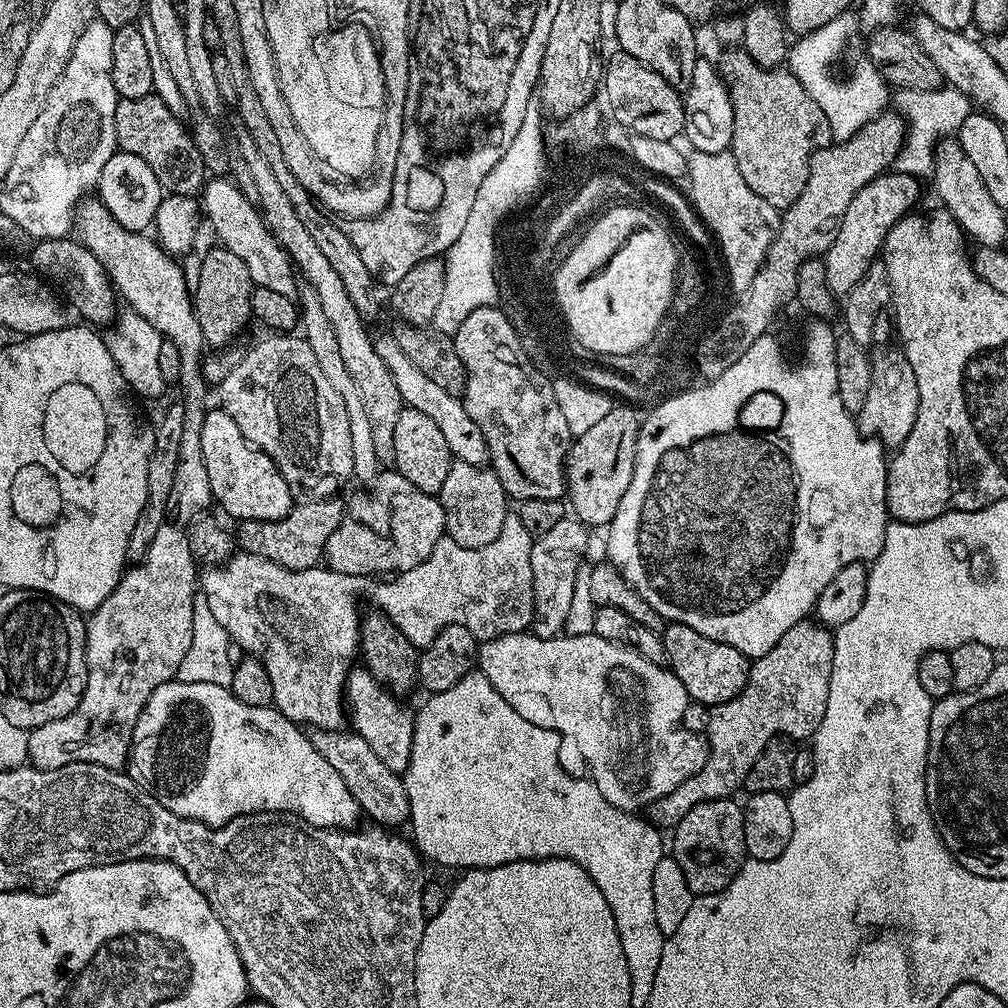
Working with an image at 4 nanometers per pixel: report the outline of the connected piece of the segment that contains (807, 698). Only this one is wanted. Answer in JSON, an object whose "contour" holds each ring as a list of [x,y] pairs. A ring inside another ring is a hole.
{"contour":[[[808,618],[800,620],[794,626],[790,626],[790,630],[786,630],[786,634],[782,634],[782,638],[778,638],[774,650],[770,650],[766,654],[757,656],[751,661],[748,669],[748,681],[746,682],[746,686],[738,695],[734,698],[730,698],[730,702],[722,702],[721,704],[713,704],[711,706],[707,704],[697,704],[695,702],[689,703],[686,714],[684,715],[684,724],[692,732],[703,733],[706,737],[708,761],[706,762],[706,766],[702,766],[702,770],[698,770],[698,774],[686,778],[686,782],[682,782],[682,786],[678,786],[678,790],[670,790],[670,794],[666,794],[666,798],[655,800],[655,802],[647,809],[647,819],[661,829],[675,829],[676,824],[682,822],[682,818],[686,818],[686,814],[690,814],[690,810],[694,810],[694,806],[702,806],[702,802],[714,802],[715,800],[727,800],[735,797],[737,795],[735,792],[738,790],[741,791],[741,789],[744,788],[744,779],[746,778],[746,774],[750,774],[750,766],[754,766],[754,762],[758,762],[758,758],[763,754],[765,746],[767,746],[771,740],[787,738],[793,742],[804,742],[815,736],[818,726],[826,714],[826,698],[830,694],[830,670],[832,669],[832,663],[834,662],[834,642],[832,641],[832,638],[833,633],[829,631],[825,625],[819,622],[813,622]]]}

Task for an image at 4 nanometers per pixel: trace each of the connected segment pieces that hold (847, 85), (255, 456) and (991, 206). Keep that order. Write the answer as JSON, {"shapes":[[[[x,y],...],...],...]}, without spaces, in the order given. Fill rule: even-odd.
{"shapes":[[[[848,9],[838,14],[838,17],[832,18],[830,22],[820,26],[818,30],[803,33],[795,42],[789,47],[787,53],[786,64],[790,72],[794,73],[802,84],[803,89],[814,98],[814,102],[822,109],[822,114],[826,115],[827,121],[830,124],[831,136],[835,143],[848,141],[853,137],[868,121],[880,115],[881,112],[887,109],[891,99],[891,89],[885,79],[884,75],[874,66],[871,59],[867,56],[861,57],[861,60],[856,64],[856,74],[848,80],[841,83],[832,78],[832,64],[841,56],[846,44],[850,43],[856,32],[861,29],[860,16],[855,9]]],[[[216,406],[214,410],[205,411],[202,422],[202,458],[206,462],[206,474],[210,478],[210,490],[213,501],[228,516],[233,516],[236,522],[241,520],[280,520],[291,510],[293,498],[290,494],[290,486],[286,486],[286,478],[278,470],[276,463],[260,451],[252,447],[248,439],[238,430],[238,422],[230,418],[223,408]]],[[[943,139],[935,148],[930,183],[936,187],[936,196],[944,203],[941,205],[959,222],[969,241],[977,240],[975,243],[981,248],[998,248],[1005,243],[1005,209],[1000,208],[994,198],[990,198],[990,190],[986,190],[982,174],[978,174],[974,162],[970,162],[966,150],[962,150],[959,139]]]]}

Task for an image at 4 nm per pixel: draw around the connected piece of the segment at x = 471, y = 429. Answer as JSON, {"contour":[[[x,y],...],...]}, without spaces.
{"contour":[[[395,335],[376,336],[373,344],[374,350],[378,350],[378,358],[382,358],[386,370],[390,370],[390,374],[394,376],[398,394],[402,394],[405,405],[414,410],[422,410],[422,414],[426,414],[436,423],[438,430],[442,430],[442,434],[446,438],[446,446],[450,446],[453,457],[462,462],[487,465],[490,457],[486,438],[482,434],[482,430],[478,430],[474,418],[470,418],[470,414],[466,414],[463,399],[442,390],[442,386],[438,386],[433,380],[426,378],[426,374],[422,374],[422,370],[418,370],[418,366],[414,366],[414,362],[410,362],[410,358],[406,358],[406,350],[402,350],[402,346],[398,346]]]}

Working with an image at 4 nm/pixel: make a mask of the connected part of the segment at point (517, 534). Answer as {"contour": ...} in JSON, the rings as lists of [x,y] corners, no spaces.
{"contour":[[[510,514],[506,518],[502,534],[498,534],[498,538],[494,538],[494,542],[490,542],[490,546],[463,548],[458,546],[458,542],[447,538],[442,539],[438,542],[438,546],[434,546],[430,558],[418,562],[418,566],[414,566],[410,570],[393,575],[391,578],[381,579],[384,580],[381,584],[375,584],[377,581],[371,576],[342,574],[341,572],[335,572],[327,566],[317,566],[307,568],[306,570],[290,570],[289,568],[278,566],[266,558],[258,558],[258,554],[237,551],[225,564],[205,567],[199,573],[198,588],[206,598],[206,602],[210,605],[210,611],[214,614],[214,619],[221,624],[222,630],[226,630],[229,641],[237,649],[240,647],[239,651],[241,653],[258,658],[262,662],[262,666],[266,666],[266,674],[270,674],[270,682],[274,685],[274,707],[276,711],[281,712],[286,719],[293,720],[295,724],[301,726],[312,724],[311,727],[313,729],[325,728],[334,732],[343,729],[346,724],[346,685],[348,683],[348,674],[353,665],[357,663],[360,650],[360,621],[362,619],[362,612],[356,609],[356,603],[363,596],[369,596],[372,599],[371,607],[388,616],[390,622],[394,622],[394,626],[398,626],[398,630],[402,630],[402,634],[406,634],[406,638],[410,638],[410,642],[417,646],[432,644],[436,635],[451,624],[466,626],[466,630],[470,630],[470,634],[480,642],[492,640],[495,636],[501,636],[502,634],[529,631],[532,627],[532,615],[534,614],[534,570],[530,570],[530,554],[532,553],[533,539],[533,536],[526,530],[526,526],[522,526],[519,515]]]}

